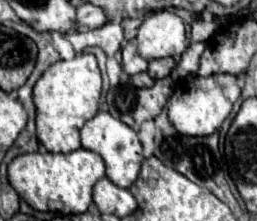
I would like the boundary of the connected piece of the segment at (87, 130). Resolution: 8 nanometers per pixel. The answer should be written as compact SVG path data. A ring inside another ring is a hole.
M98 112L92 120L88 120L82 126L80 142L82 142L82 148L98 152L102 156L102 160L106 164L106 178L112 184L116 184L120 188L130 188L134 184L144 156L142 156L142 144L138 140L138 134L130 126L126 126L124 122L118 122L108 112Z

